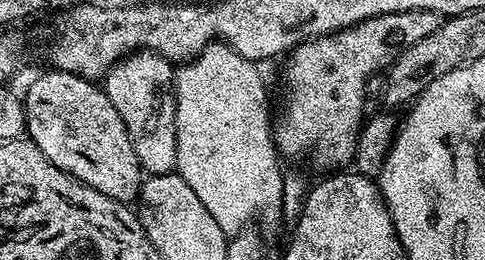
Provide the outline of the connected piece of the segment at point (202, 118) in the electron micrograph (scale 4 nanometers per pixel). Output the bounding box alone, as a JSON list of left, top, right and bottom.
[174,40,284,236]

